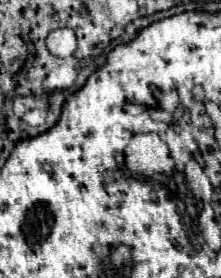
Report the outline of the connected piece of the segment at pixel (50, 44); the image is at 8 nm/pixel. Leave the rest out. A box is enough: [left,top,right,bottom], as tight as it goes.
[47,29,77,57]

